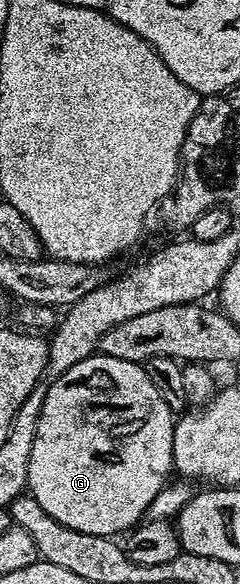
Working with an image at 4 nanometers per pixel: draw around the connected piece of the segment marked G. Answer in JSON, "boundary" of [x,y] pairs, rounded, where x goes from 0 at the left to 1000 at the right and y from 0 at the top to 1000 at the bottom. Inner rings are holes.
{"boundary":[[[404,606],[325,620],[325,627],[292,627],[258,647],[213,652],[192,668],[192,688],[175,688],[175,709],[158,709],[158,736],[142,750],[142,764],[125,771],[125,805],[117,807],[113,841],[258,901],[292,908],[342,908],[342,914],[408,914],[454,921],[496,920],[567,902],[600,889],[600,877],[642,858],[646,848],[679,839],[704,827],[700,808],[721,807],[717,800],[717,729],[725,707],[679,687],[675,675],[658,663],[617,644],[600,627],[558,620],[525,620],[508,613],[458,613],[429,606]]]}

